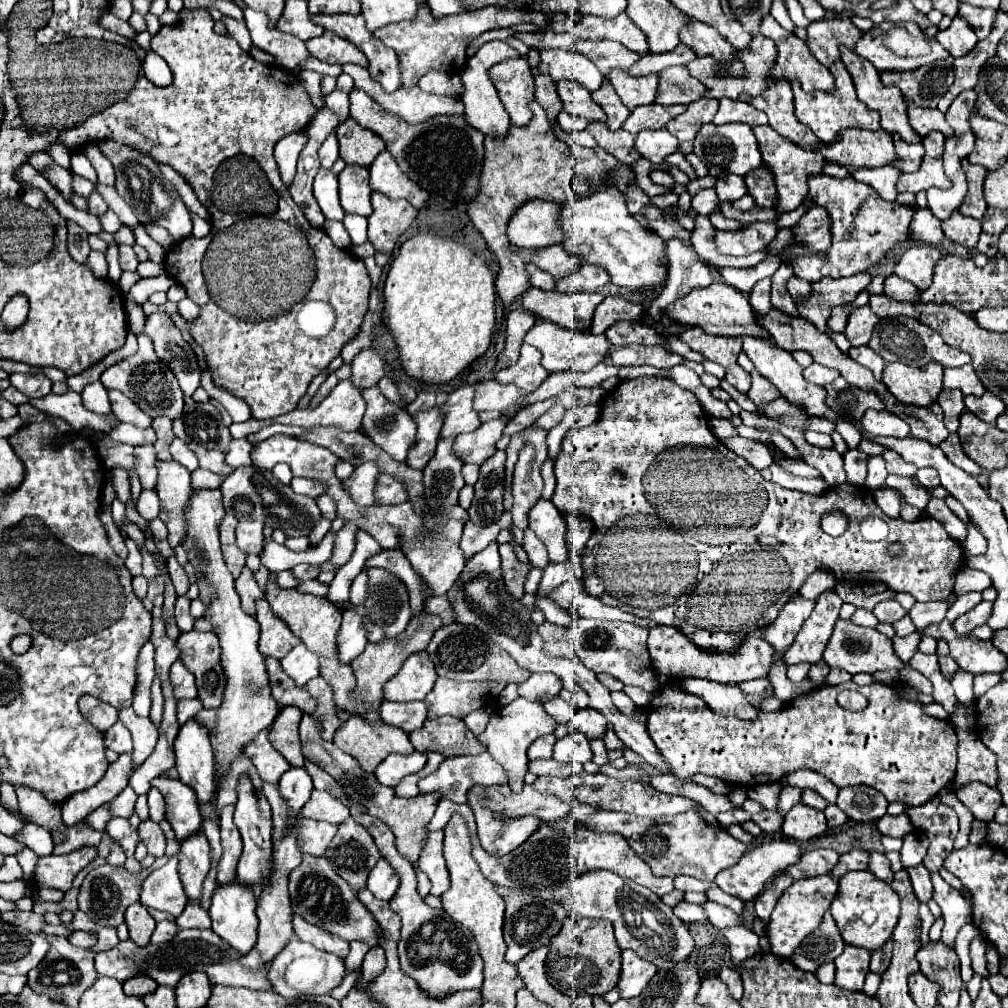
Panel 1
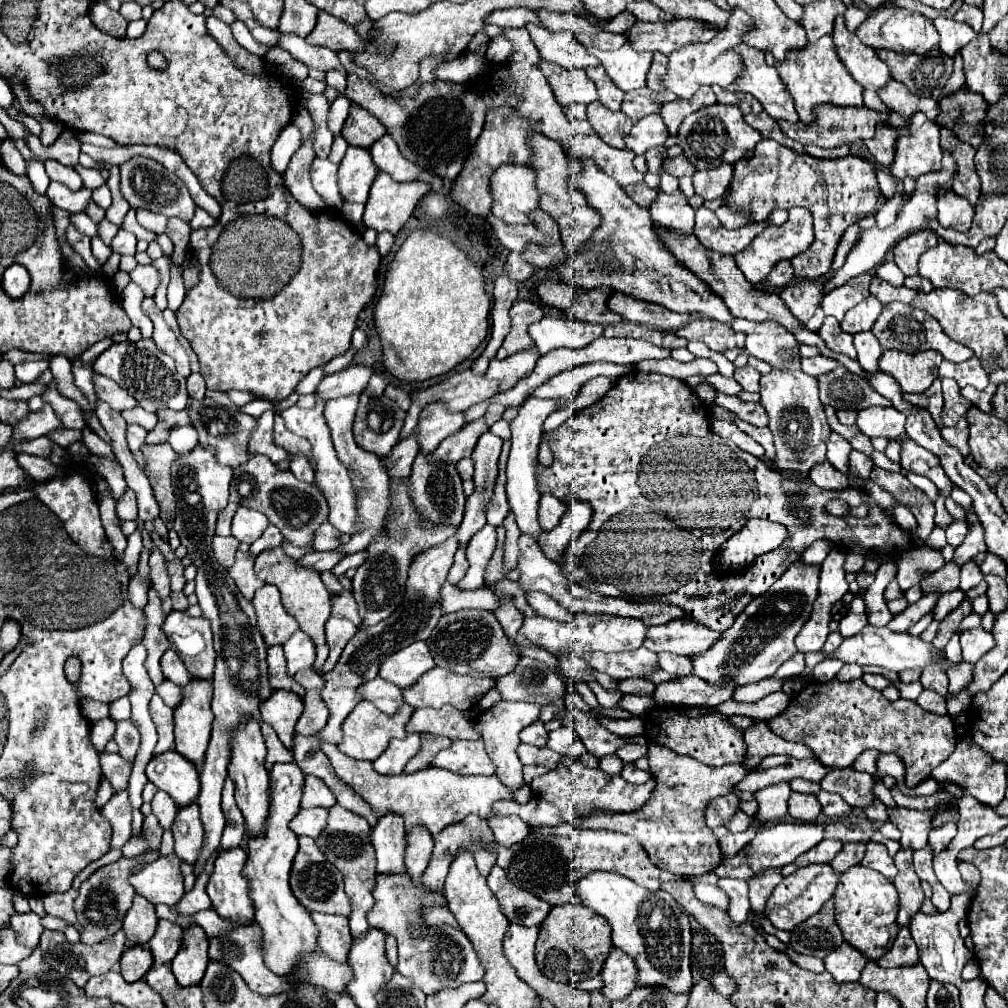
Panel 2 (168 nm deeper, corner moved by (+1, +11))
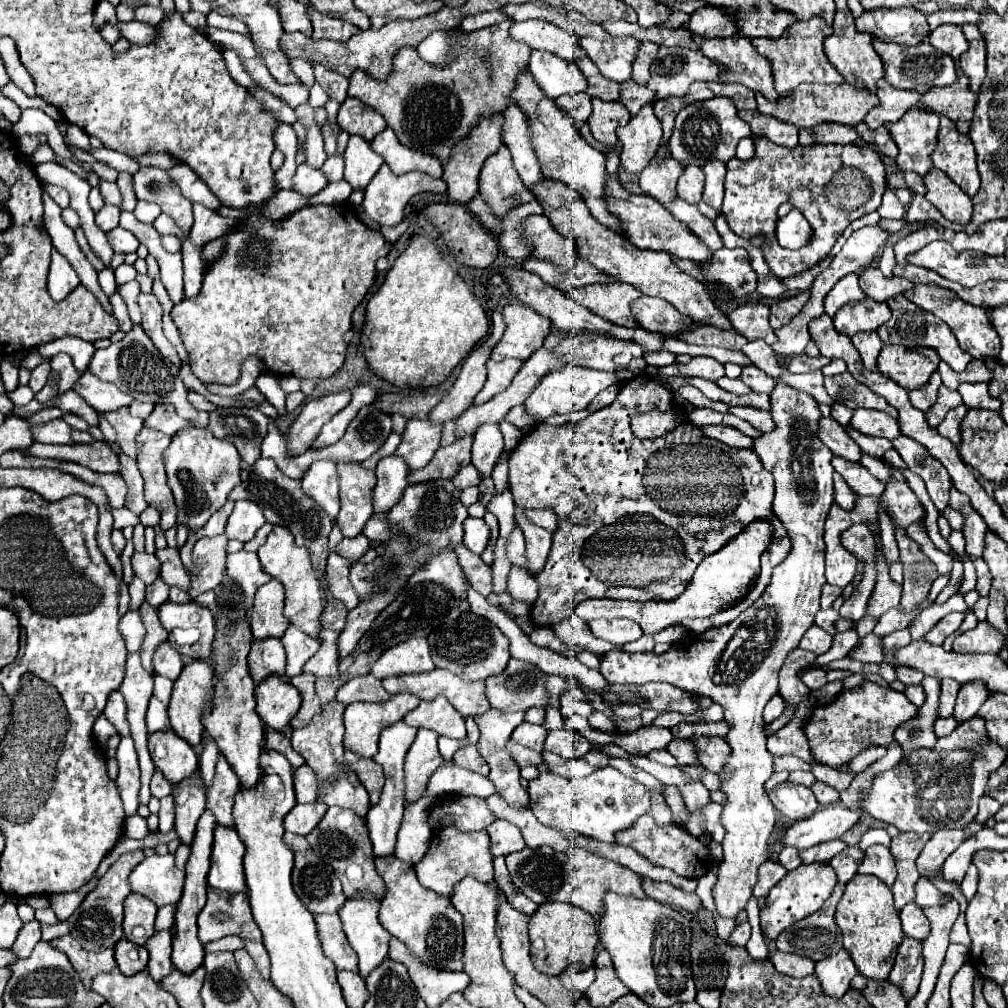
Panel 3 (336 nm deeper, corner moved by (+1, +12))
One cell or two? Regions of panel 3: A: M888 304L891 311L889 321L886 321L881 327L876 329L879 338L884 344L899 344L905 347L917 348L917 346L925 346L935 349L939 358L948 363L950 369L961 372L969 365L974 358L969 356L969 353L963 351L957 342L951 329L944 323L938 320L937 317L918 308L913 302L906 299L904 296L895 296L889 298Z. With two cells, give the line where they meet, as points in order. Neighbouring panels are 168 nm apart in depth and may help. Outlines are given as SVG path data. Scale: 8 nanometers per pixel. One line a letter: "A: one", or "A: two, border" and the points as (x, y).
A: one

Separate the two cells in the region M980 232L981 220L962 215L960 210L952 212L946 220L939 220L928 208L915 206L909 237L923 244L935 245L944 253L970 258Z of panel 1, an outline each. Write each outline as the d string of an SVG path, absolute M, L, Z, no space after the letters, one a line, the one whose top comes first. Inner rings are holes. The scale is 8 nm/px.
M915 206L909 237L912 237L914 241L921 241L923 244L935 245L941 248L944 253L958 254L967 258L971 257L969 248L959 246L944 236L944 232L941 230L941 220L936 219L928 208Z
M956 210L948 219L941 220L941 230L947 239L971 250L976 247L980 236L981 220L962 215L960 210Z

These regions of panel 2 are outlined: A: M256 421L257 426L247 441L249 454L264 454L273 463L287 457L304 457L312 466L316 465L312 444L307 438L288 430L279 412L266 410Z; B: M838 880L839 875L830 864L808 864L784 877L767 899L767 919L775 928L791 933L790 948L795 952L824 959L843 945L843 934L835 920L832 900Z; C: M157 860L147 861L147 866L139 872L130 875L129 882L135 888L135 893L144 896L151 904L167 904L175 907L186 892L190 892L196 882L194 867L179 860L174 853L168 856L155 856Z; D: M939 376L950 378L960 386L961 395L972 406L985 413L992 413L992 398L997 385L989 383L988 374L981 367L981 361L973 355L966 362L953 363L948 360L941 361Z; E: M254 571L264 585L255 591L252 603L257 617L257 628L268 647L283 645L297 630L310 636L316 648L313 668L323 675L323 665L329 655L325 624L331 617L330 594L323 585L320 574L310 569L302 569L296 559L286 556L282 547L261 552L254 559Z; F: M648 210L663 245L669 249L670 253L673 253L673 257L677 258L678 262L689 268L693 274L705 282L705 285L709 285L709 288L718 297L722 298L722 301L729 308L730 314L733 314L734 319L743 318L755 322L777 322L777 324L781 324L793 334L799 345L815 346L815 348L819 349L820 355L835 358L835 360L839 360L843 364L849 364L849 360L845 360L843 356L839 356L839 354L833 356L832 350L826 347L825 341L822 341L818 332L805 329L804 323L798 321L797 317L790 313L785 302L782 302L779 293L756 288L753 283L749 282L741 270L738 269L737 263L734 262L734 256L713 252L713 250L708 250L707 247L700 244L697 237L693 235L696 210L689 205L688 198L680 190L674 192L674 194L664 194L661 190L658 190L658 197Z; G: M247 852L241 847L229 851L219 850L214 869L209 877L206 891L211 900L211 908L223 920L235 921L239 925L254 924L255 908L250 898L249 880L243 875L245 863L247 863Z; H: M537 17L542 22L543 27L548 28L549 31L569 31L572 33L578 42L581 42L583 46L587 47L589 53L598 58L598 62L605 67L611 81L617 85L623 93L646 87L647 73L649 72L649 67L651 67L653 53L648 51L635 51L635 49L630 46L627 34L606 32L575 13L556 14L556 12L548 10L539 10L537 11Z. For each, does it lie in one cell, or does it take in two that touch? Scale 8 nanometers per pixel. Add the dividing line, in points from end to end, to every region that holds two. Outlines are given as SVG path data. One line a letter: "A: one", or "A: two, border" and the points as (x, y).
A: two, border (277, 412), (273, 416), (272, 440), (288, 456)
B: two, border (831, 899), (813, 915), (810, 915), (789, 931)
C: two, border (182, 862), (179, 867), (183, 876), (183, 888), (186, 891)
D: two, border (989, 384), (981, 390), (972, 386), (960, 388)
E: two, border (264, 583), (272, 584), (277, 588), (282, 606), (296, 621), (299, 629)
F: two, border (656, 229), (660, 227), (692, 235)
G: one
H: two, border (628, 42), (612, 50), (603, 50), (596, 46), (588, 49)

